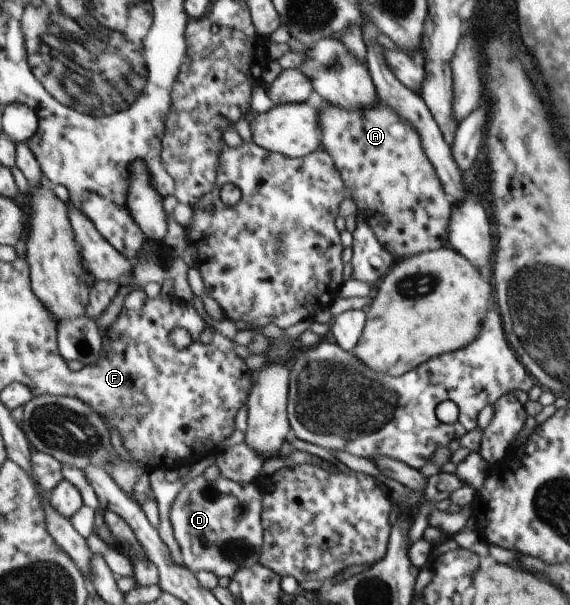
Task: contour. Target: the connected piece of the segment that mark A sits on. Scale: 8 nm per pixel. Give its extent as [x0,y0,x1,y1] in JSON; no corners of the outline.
[318,99,452,259]

